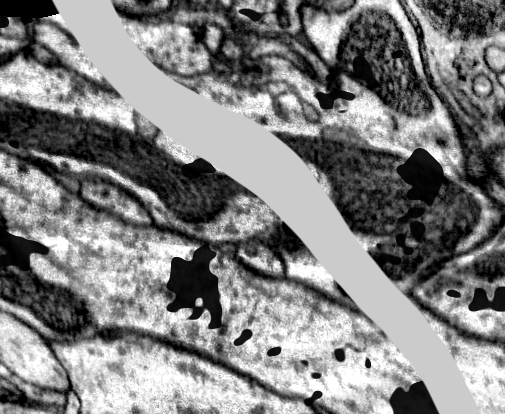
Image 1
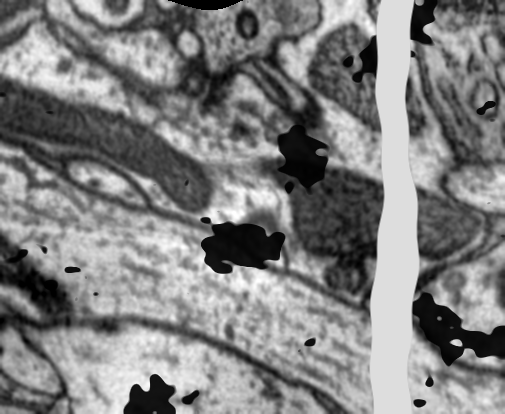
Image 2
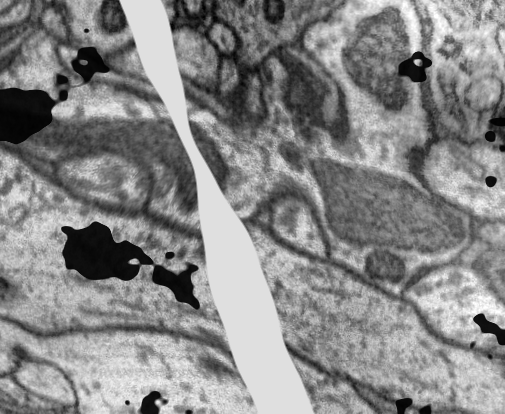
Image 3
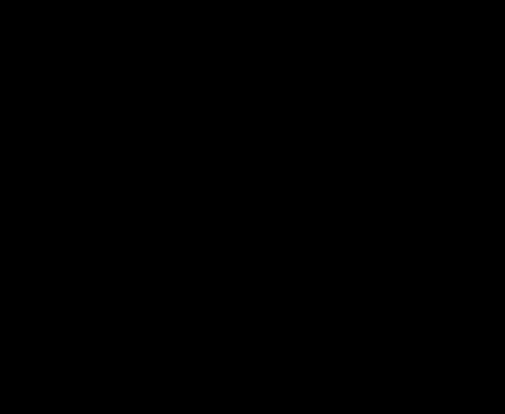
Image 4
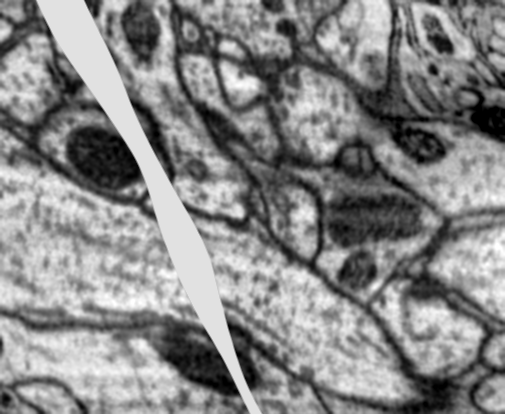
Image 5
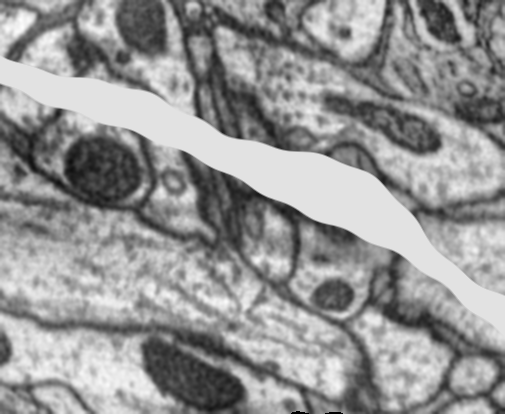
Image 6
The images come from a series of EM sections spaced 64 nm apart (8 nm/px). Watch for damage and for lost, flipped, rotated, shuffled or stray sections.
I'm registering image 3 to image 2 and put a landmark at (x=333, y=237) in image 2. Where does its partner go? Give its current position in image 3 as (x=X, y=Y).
(x=374, y=228)

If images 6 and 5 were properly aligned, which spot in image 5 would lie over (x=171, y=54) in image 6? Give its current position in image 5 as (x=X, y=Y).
(x=170, y=80)

